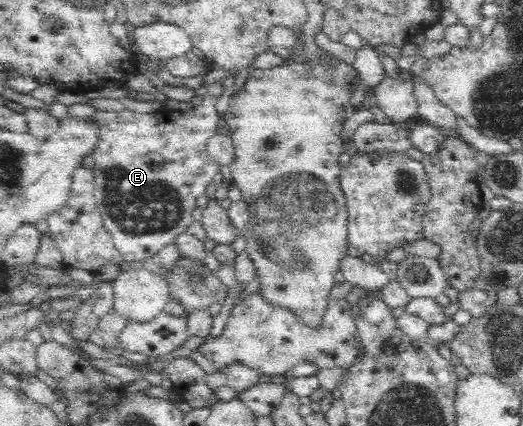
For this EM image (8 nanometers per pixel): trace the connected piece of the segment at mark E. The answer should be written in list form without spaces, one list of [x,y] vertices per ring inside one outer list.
[[[202,92],[202,102],[203,104],[195,107],[191,112],[181,112],[181,111],[159,111],[154,113],[139,113],[128,109],[121,111],[98,111],[91,116],[86,115],[85,120],[87,122],[97,122],[99,127],[99,142],[97,148],[92,152],[92,157],[94,160],[94,197],[96,200],[96,205],[98,206],[98,211],[101,214],[102,222],[105,223],[107,231],[113,236],[113,241],[115,242],[115,247],[121,253],[124,262],[133,262],[137,268],[143,267],[143,262],[153,258],[155,254],[159,254],[165,246],[172,244],[176,239],[192,226],[193,211],[196,209],[197,198],[203,195],[206,187],[209,185],[213,176],[219,171],[219,163],[211,157],[207,152],[207,143],[209,138],[211,138],[221,124],[221,119],[219,117],[219,112],[215,109],[216,98],[211,96],[209,93]]]

